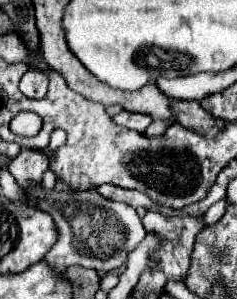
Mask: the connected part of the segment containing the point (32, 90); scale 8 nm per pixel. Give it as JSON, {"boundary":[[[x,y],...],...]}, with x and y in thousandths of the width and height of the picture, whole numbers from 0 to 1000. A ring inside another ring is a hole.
{"boundary":[[[122,237],[89,264],[89,311],[122,331],[181,331],[198,311],[198,258],[165,237]]]}

